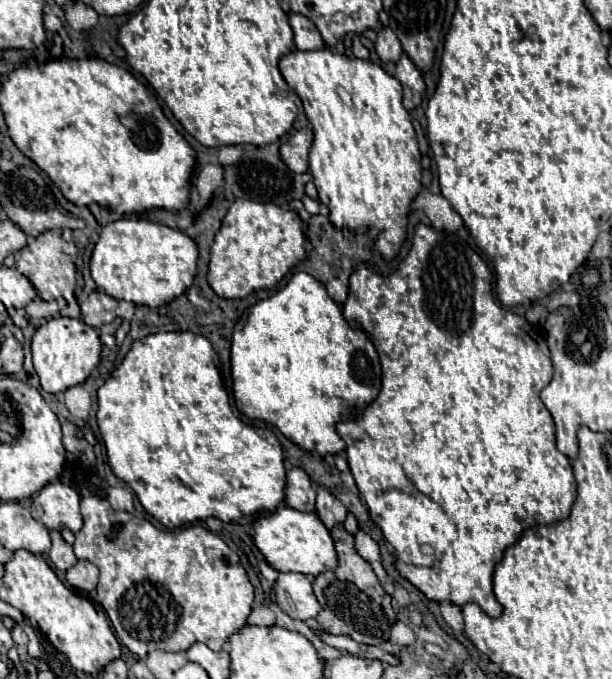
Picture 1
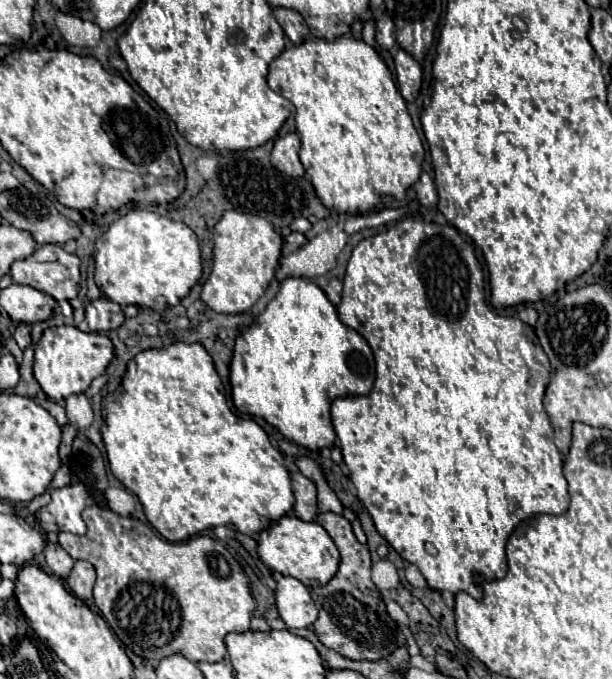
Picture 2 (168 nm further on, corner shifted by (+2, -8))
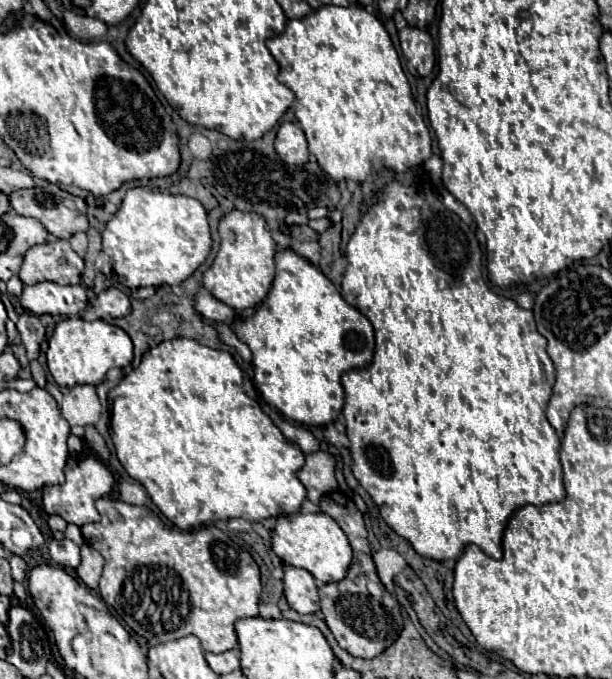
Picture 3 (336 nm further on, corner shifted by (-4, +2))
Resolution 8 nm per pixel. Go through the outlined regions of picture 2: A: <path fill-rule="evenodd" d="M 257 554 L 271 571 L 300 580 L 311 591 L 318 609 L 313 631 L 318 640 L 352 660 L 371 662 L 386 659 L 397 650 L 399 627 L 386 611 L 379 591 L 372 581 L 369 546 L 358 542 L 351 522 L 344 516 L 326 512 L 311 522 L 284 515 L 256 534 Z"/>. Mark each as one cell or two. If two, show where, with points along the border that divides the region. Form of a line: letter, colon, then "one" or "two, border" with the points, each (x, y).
A: two, border (317, 520), (333, 541), (339, 563), (329, 580), (310, 590)

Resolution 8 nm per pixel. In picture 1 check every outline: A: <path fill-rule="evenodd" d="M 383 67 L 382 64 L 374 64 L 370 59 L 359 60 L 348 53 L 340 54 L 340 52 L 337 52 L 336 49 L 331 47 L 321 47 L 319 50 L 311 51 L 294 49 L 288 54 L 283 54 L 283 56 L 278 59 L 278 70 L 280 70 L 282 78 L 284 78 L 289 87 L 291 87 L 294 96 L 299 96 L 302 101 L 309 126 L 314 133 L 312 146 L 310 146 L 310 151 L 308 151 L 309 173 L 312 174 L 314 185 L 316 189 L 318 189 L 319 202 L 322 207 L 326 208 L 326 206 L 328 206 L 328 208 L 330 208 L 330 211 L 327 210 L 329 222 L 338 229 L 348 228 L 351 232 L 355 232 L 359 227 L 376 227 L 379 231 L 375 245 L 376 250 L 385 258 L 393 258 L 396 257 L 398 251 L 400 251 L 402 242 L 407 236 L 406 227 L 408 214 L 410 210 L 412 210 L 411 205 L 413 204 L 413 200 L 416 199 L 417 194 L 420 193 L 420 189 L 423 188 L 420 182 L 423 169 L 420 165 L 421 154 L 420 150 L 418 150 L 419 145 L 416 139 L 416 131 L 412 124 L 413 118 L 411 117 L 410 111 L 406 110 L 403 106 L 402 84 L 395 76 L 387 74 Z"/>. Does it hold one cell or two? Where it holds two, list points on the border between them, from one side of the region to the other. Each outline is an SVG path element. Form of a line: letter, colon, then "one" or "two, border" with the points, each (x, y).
A: one

